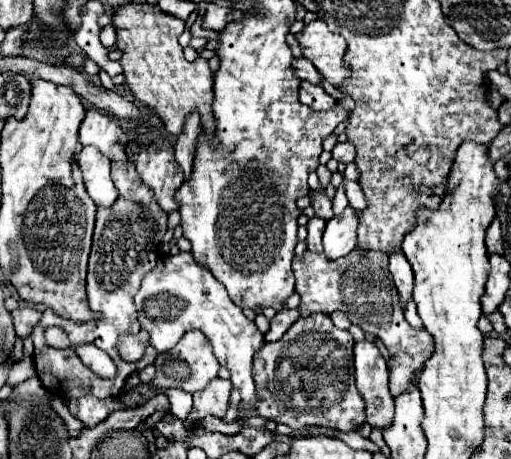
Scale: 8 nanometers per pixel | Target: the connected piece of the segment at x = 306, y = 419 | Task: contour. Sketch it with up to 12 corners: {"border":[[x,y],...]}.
{"border":[[324,313],[262,345],[258,415],[292,429],[366,421],[352,335]]}

